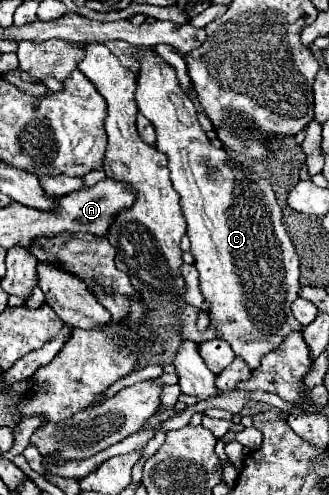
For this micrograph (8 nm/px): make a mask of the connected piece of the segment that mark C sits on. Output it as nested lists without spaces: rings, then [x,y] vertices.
[[[136,46],[136,56],[138,56],[138,62],[140,62],[140,70],[138,70],[138,88],[136,88],[138,110],[140,110],[140,112],[154,124],[154,128],[156,128],[156,134],[158,134],[156,148],[158,148],[160,152],[166,152],[166,154],[168,154],[170,178],[172,178],[172,184],[174,184],[176,192],[182,196],[182,212],[184,212],[184,218],[186,218],[186,224],[188,224],[188,232],[186,232],[186,234],[188,234],[188,238],[190,238],[190,242],[192,242],[192,250],[190,250],[190,252],[194,254],[194,258],[196,258],[194,264],[196,264],[196,268],[198,268],[198,272],[200,272],[200,290],[202,290],[204,302],[210,304],[208,316],[212,318],[212,320],[210,320],[210,322],[212,322],[212,328],[218,332],[218,336],[220,336],[222,340],[226,340],[226,342],[232,346],[234,354],[236,354],[238,358],[242,358],[242,360],[248,364],[250,370],[256,370],[256,368],[260,366],[260,360],[264,358],[264,354],[274,352],[274,350],[288,338],[290,332],[302,330],[302,326],[296,322],[296,318],[294,318],[292,312],[290,312],[290,304],[294,302],[294,278],[300,278],[300,264],[298,264],[298,254],[296,254],[296,250],[294,250],[294,246],[292,246],[292,242],[290,242],[290,238],[288,238],[288,234],[286,234],[286,230],[284,230],[284,226],[282,226],[282,210],[280,210],[280,206],[278,206],[278,202],[276,202],[276,196],[274,196],[270,184],[268,184],[266,180],[262,180],[256,172],[252,172],[250,168],[236,170],[236,168],[224,164],[226,158],[228,158],[226,150],[224,150],[224,148],[214,148],[212,142],[206,138],[204,130],[200,128],[200,124],[198,124],[198,120],[196,120],[196,108],[194,108],[192,100],[188,98],[188,94],[182,90],[182,86],[180,86],[180,82],[178,82],[178,78],[176,78],[174,66],[170,66],[160,54],[156,54],[156,50],[154,50],[152,46],[148,46],[148,48],[146,48],[146,46]]]

